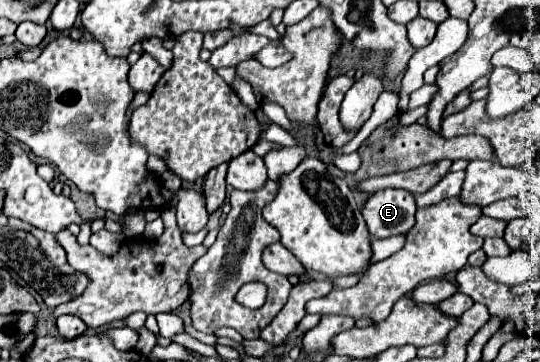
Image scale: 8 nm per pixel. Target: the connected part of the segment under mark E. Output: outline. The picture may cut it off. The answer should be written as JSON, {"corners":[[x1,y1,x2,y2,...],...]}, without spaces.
{"corners":[[385,188,369,194,361,214,373,238,407,234,415,226,415,196,407,190]]}

